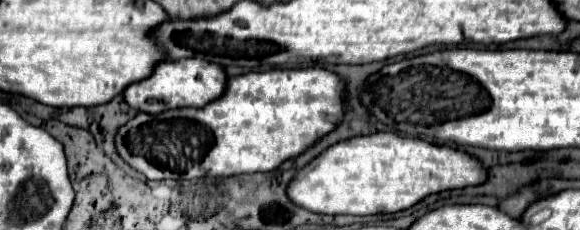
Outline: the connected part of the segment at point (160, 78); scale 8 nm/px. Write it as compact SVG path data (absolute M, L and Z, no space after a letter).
M177 59L177 61L163 61L157 65L155 73L149 79L133 83L125 89L125 101L141 113L157 115L169 109L179 107L205 107L207 103L219 99L227 89L227 73L221 65L209 63L205 59Z

